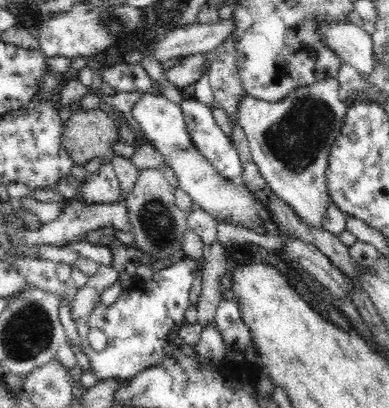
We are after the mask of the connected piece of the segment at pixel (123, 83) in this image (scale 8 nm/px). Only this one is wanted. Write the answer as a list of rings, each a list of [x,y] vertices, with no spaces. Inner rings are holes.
[[[133,63],[103,67],[101,82],[105,81],[117,92],[141,92],[163,97],[163,91],[157,93],[158,84],[153,81],[141,64]]]

